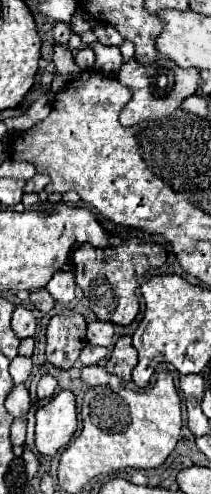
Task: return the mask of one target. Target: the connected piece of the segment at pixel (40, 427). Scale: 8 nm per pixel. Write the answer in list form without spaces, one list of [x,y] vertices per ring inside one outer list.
[[[61,390],[53,400],[35,412],[35,448],[39,454],[53,456],[63,448],[77,428],[75,396],[69,390]]]

